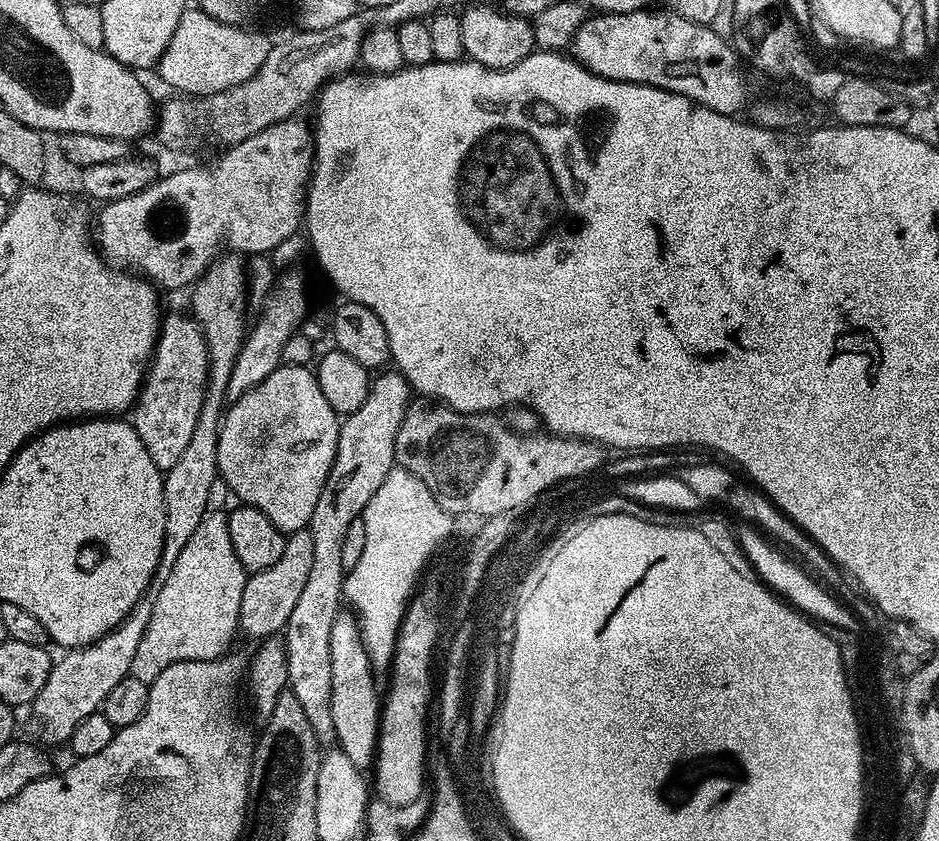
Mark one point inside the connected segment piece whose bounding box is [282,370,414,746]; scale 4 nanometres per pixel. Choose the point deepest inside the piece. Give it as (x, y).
(366, 452)

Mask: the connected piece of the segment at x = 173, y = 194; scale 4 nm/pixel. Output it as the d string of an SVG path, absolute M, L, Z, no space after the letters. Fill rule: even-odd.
M301 118L274 122L274 126L266 126L266 130L258 130L250 138L242 142L225 147L220 156L213 164L204 164L201 168L180 168L177 172L172 172L169 176L161 175L153 184L146 186L146 190L138 190L138 194L130 194L126 198L109 200L103 205L100 217L94 220L94 240L98 245L98 251L109 265L117 269L135 270L141 277L147 278L157 289L163 288L184 288L195 285L200 275L208 269L209 264L216 259L218 250L225 244L225 249L231 250L236 254L270 254L275 250L280 242L299 233L304 219L304 205L308 198L308 185L312 179L312 160L316 157L316 141L313 129Z

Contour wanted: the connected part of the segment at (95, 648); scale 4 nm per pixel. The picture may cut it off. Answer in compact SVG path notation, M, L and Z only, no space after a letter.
M139 600L128 617L117 628L111 628L101 640L95 640L84 648L65 651L64 657L53 663L46 686L42 686L30 705L41 745L67 745L70 734L74 734L74 726L78 726L82 718L103 709L106 694L110 694L110 690L131 673L134 654L138 654L138 644L142 642L142 634L146 634L151 613L152 600Z

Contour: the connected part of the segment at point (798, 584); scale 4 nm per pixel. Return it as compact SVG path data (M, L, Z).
M742 524L742 527L737 527L737 544L749 564L755 569L758 577L771 591L776 592L781 599L791 604L803 615L823 625L834 625L840 629L850 629L852 631L859 629L857 618L828 592L829 589L826 589L814 576L814 579L808 576L804 572L806 570L797 561L792 562L782 553L772 548L753 528L755 527L750 524Z

